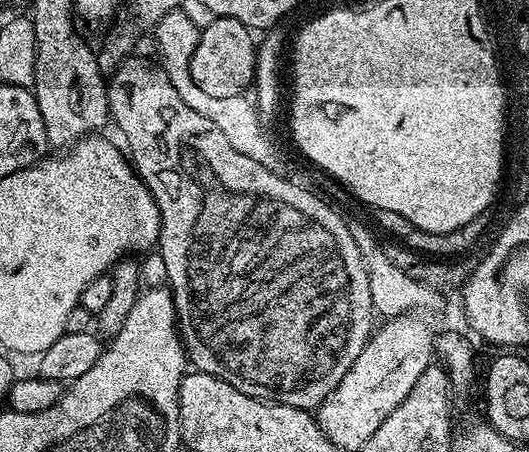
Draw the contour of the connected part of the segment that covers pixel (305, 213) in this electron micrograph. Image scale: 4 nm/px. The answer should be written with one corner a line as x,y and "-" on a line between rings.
137,56
127,58
108,80
107,104
113,124
115,122
119,132
126,137
125,149
129,161
158,205
160,232
156,246
157,249
162,249
162,266
170,281
168,289
174,296
174,316
178,319
178,333
182,335
182,349
186,352
189,365
197,373
211,374
232,384
232,388
244,392
244,396
260,398
263,402
279,406
313,411
338,387
340,380
344,380
344,372
352,368
356,356
360,356
360,352
366,347
372,333
370,321
376,318
368,272
364,268
360,248
356,248
350,226
342,223
341,216
328,203
321,202
312,191
281,178
278,170
269,170
264,164
256,164
256,160
244,156
244,152
236,152
236,148
228,144
228,136
224,136
224,132
220,132
220,128
216,128
216,124
212,124
208,116
200,116
200,112
188,108
188,104
180,100
180,92
172,88
172,80
168,80
157,61
145,62

